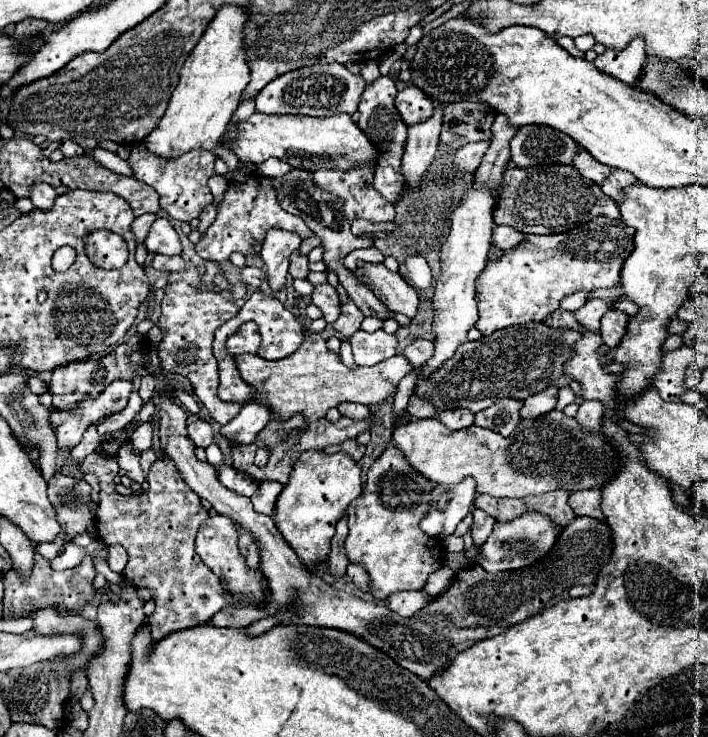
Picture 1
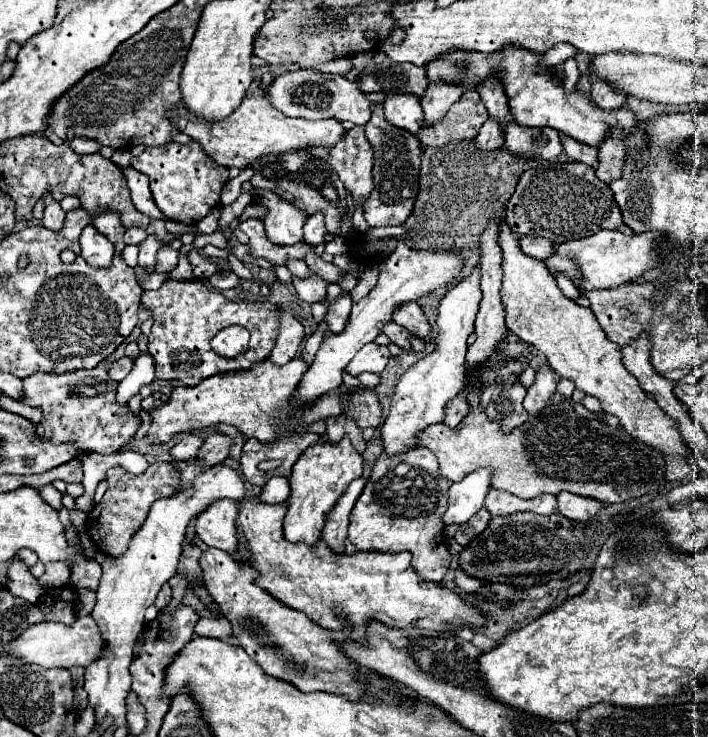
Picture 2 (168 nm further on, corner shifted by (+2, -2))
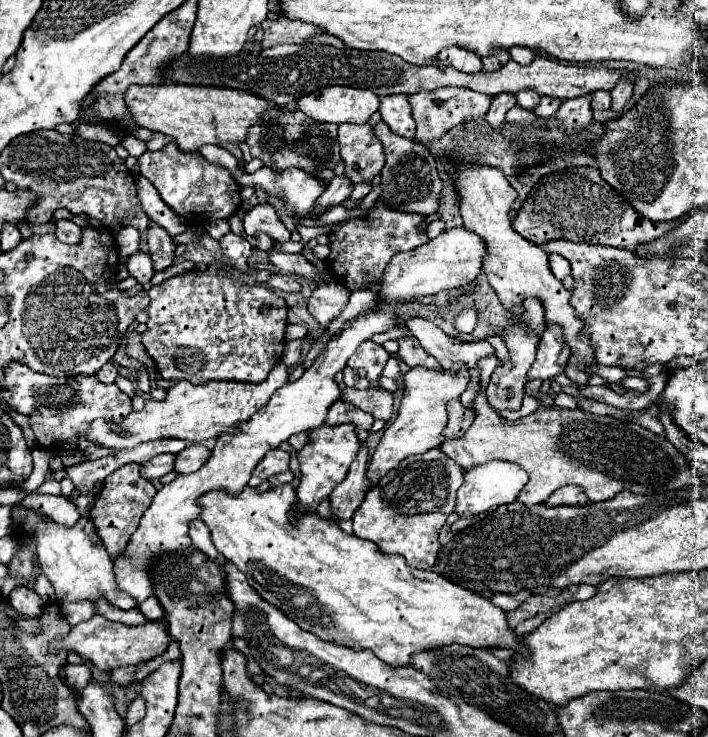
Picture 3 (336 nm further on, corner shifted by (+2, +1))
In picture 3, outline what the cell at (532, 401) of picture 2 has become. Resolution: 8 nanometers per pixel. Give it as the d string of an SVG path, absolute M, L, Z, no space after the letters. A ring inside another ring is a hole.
M546 326L544 336L538 344L536 360L532 368L528 370L528 378L536 380L552 380L556 374L560 374L566 368L566 362L570 358L570 346L564 342L560 326Z

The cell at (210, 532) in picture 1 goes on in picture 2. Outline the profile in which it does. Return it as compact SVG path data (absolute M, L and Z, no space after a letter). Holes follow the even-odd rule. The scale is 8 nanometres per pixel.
M208 547L200 557L200 567L204 573L204 583L212 593L214 601L220 605L224 617L232 623L236 643L272 677L284 679L296 685L300 691L328 691L340 693L348 699L358 699L364 687L356 681L354 671L358 669L344 651L338 647L338 639L344 635L336 629L322 629L312 623L308 615L280 603L268 591L256 585L258 573L248 563L236 561L230 553ZM344 671L346 675L326 675Z

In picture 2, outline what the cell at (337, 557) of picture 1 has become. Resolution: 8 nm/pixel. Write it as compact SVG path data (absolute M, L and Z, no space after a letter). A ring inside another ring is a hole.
M362 477L354 479L326 519L326 525L322 529L322 539L328 543L328 547L334 553L344 553L344 541L346 541L346 533L348 533L348 515L356 503L358 495L362 493L364 485L366 485L366 479L362 479Z

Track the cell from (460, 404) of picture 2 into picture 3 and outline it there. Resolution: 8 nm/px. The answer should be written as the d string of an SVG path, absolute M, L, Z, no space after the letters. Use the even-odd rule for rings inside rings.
M450 400L448 402L448 424L444 428L442 438L462 438L466 434L466 430L470 428L474 416L470 414L468 408L462 406L460 400Z

